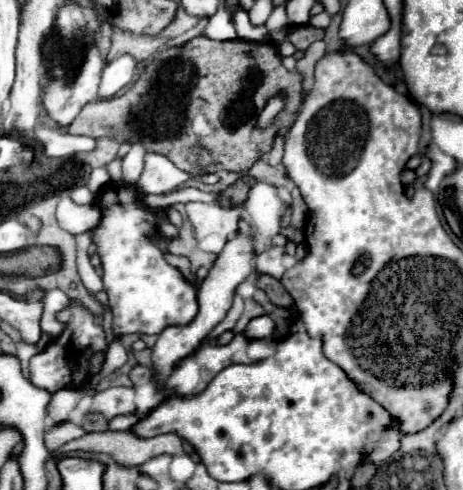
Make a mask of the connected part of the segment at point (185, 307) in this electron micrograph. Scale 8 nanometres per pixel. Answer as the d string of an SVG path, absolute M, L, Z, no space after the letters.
M107 185L99 201L103 215L95 227L93 241L97 243L97 253L103 263L103 289L113 313L113 335L159 335L167 327L189 325L199 311L197 289L177 267L171 267L163 251L149 241L149 237L157 233L157 215L137 201L135 189L125 185Z

